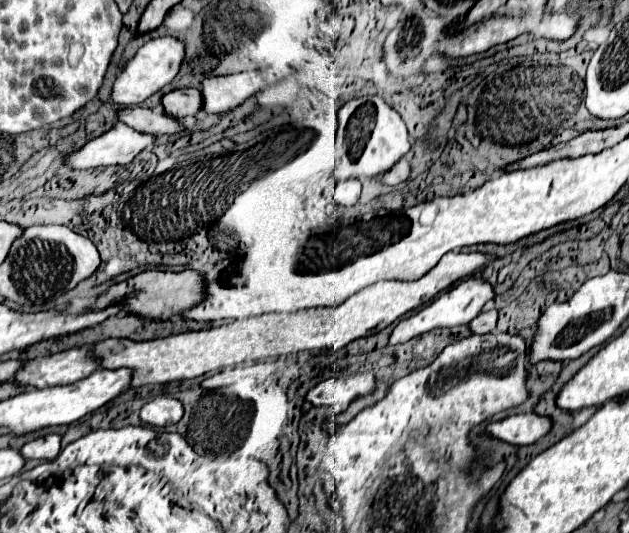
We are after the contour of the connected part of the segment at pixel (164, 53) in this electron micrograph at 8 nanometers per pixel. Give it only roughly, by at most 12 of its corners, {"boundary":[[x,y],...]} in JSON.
{"boundary":[[150,39],[120,71],[112,101],[138,105],[172,83],[186,43]]}

